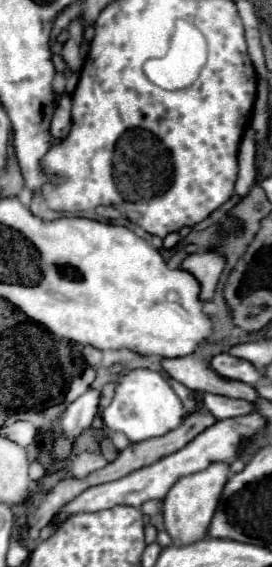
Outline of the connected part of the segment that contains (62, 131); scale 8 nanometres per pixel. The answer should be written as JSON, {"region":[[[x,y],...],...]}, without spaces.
{"region":[[[63,97],[57,103],[57,109],[51,121],[51,135],[57,139],[63,139],[69,135],[69,131],[71,131],[71,99]]]}

